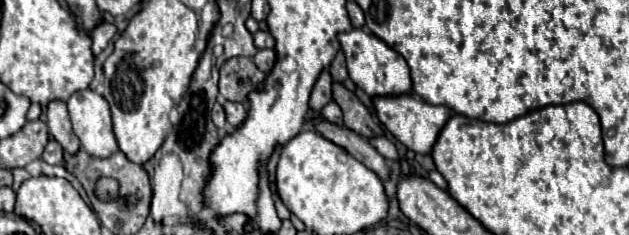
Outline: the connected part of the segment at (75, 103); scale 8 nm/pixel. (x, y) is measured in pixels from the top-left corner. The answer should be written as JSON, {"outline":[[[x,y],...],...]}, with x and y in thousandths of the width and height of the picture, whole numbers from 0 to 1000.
{"outline":[[[146,379],[121,387],[108,421],[114,549],[127,591],[130,634],[146,668],[175,668],[188,643],[178,557],[175,455],[162,404]]]}

